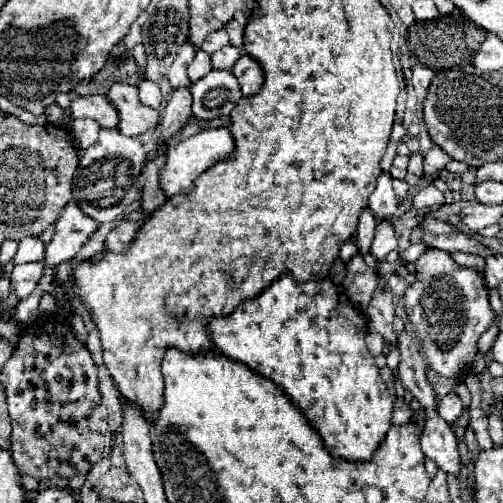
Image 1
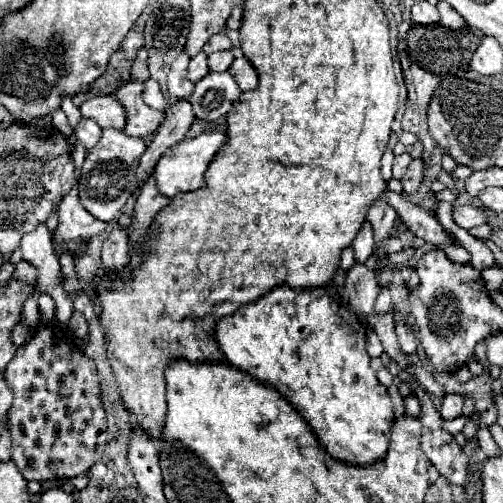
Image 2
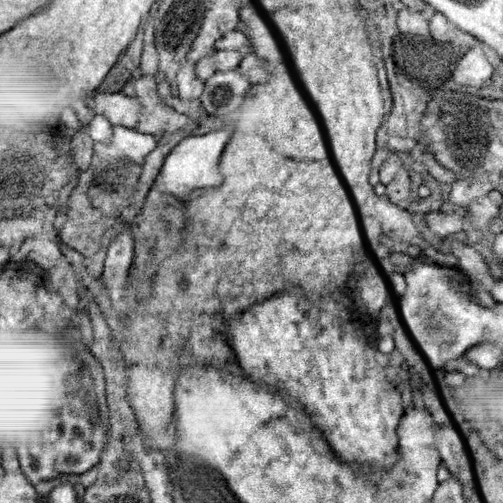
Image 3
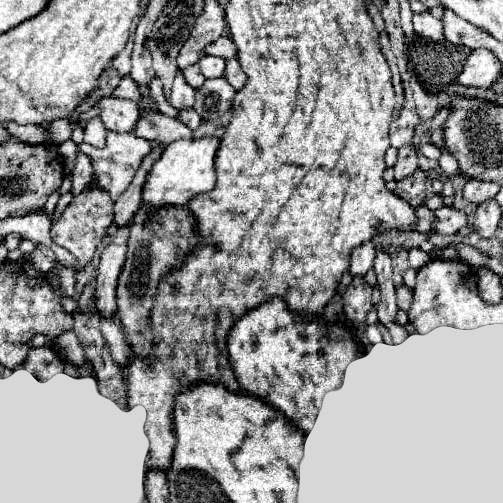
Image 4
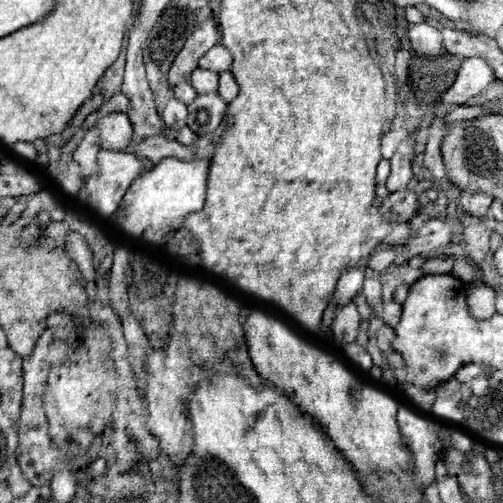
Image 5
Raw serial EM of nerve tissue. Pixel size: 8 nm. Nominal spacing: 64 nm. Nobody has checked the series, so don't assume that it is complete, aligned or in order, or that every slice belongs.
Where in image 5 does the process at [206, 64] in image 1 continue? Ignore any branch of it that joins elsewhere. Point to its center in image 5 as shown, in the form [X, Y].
[183, 94]

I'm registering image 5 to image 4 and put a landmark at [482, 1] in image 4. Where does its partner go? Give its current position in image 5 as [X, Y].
[478, 8]

